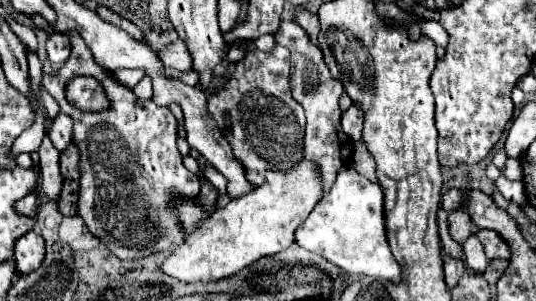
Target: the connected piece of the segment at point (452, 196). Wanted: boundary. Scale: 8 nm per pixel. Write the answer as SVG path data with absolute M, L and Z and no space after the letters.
M449 189L449 191L447 191L447 193L443 193L443 197L441 197L441 207L443 207L447 213L455 211L455 209L459 207L461 197L463 197L461 189Z

